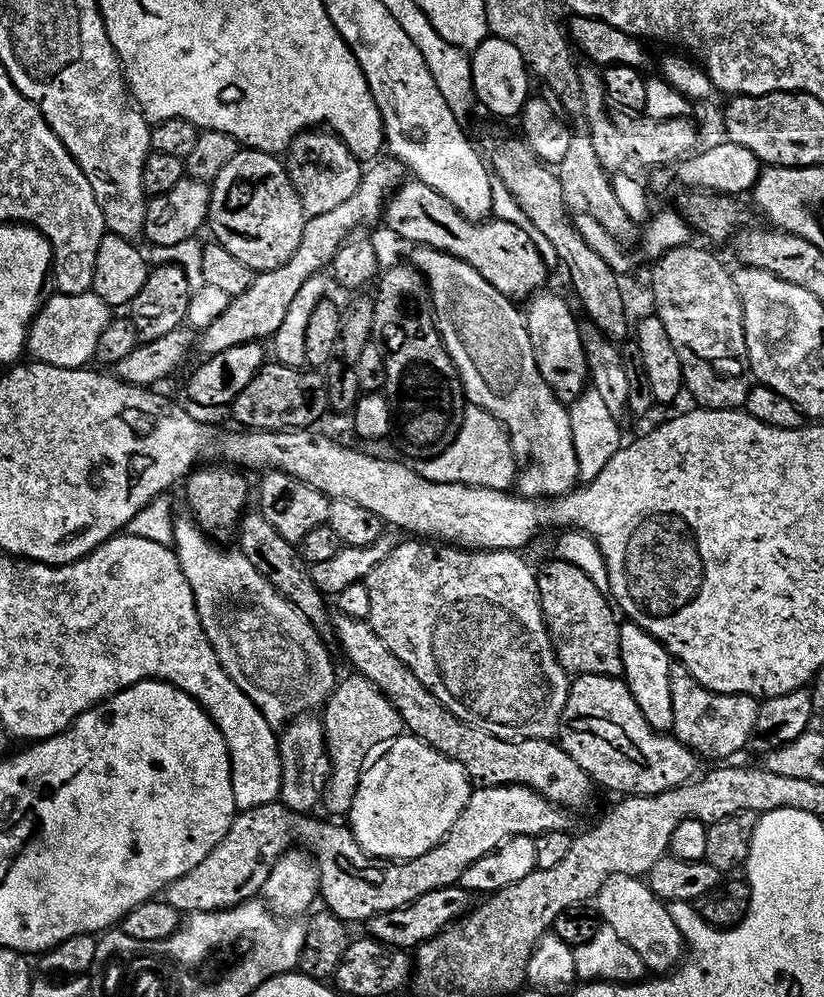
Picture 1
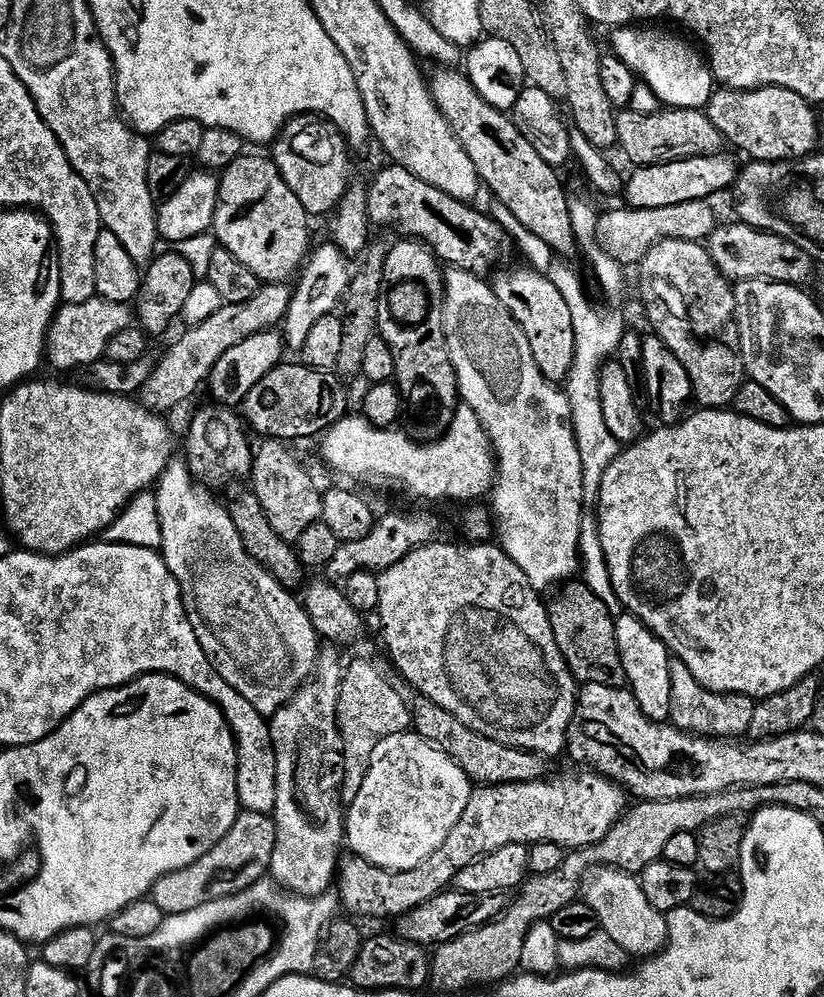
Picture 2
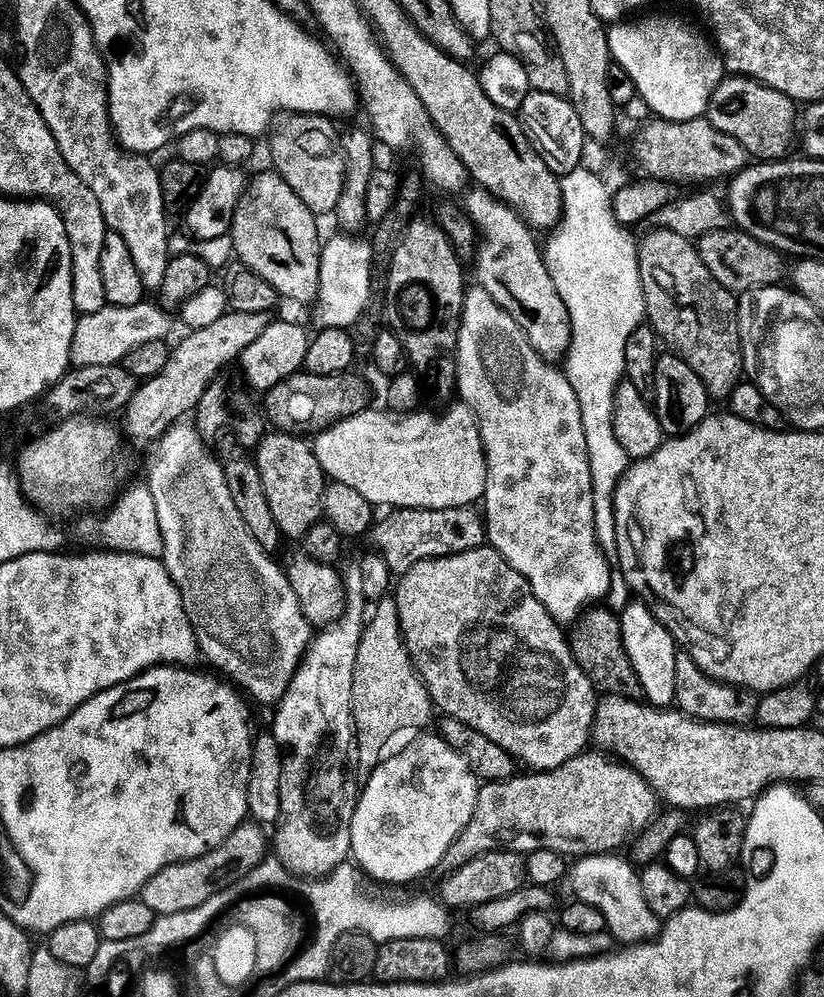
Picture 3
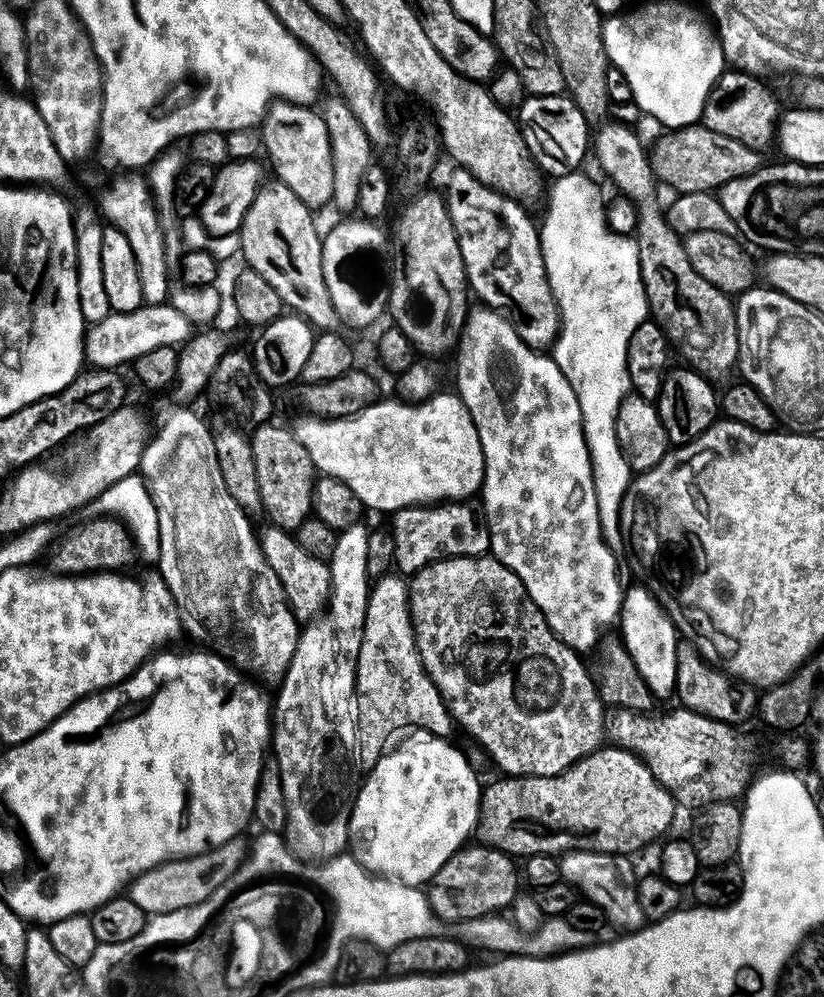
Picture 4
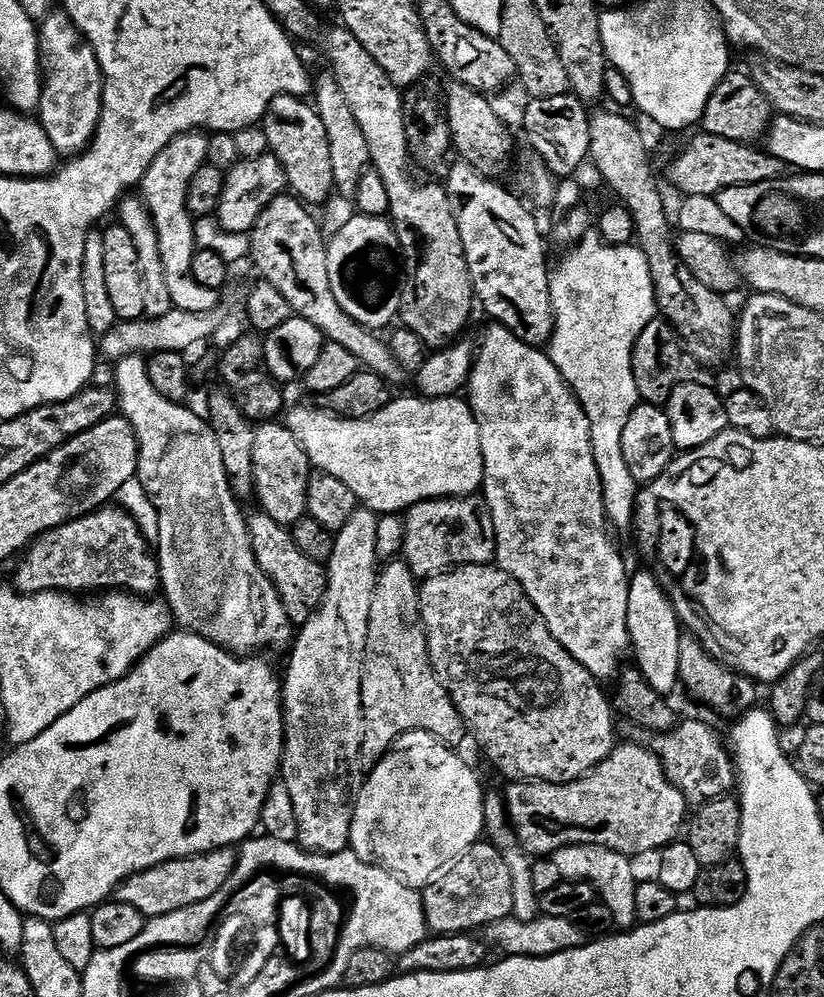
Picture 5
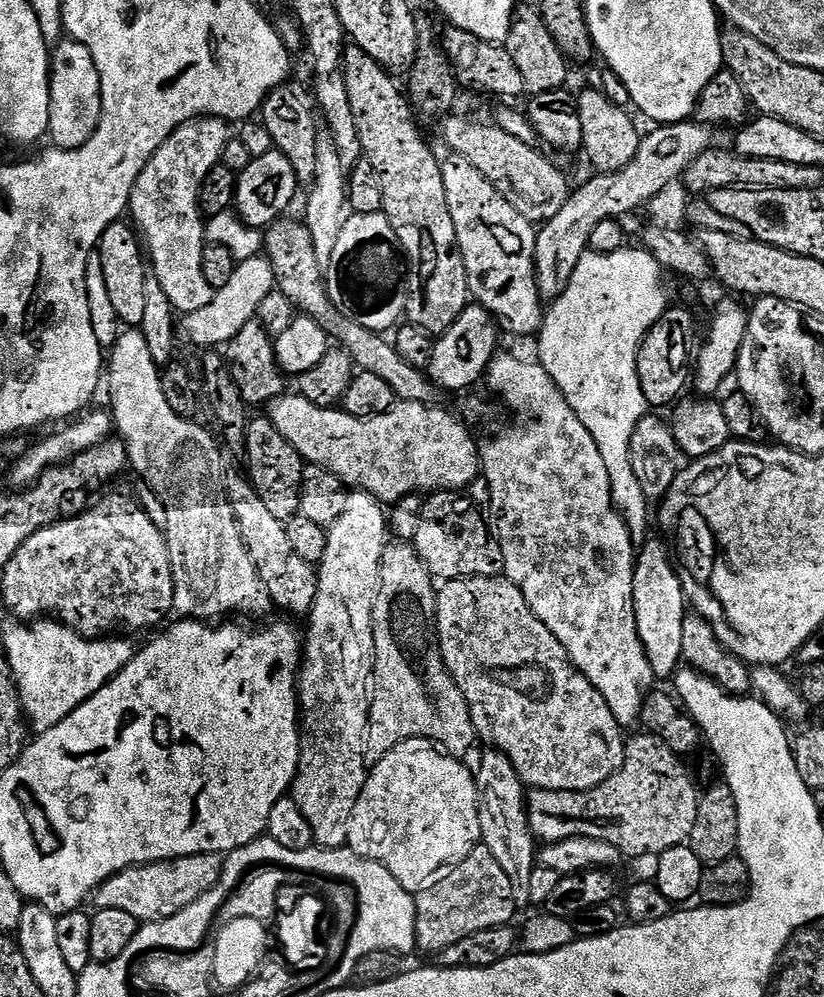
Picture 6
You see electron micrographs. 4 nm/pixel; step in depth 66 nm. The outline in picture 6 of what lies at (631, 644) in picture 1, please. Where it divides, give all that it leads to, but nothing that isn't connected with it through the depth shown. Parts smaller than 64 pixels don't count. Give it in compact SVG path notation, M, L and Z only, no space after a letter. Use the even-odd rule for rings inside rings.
M649 538L639 545L634 570L634 610L638 634L648 651L655 675L672 678L682 664L682 622L686 601L680 573L673 560L673 549L669 541L664 540Z

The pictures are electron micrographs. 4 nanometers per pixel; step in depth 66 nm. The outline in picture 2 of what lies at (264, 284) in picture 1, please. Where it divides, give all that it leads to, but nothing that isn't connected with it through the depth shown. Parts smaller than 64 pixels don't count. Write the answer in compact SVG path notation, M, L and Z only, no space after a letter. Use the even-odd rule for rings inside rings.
M287 283L268 284L261 287L254 299L244 304L225 303L214 318L185 331L185 336L169 350L160 366L153 369L152 376L138 393L144 407L157 414L168 414L171 408L186 403L199 390L200 383L211 377L216 363L228 350L234 350L251 336L275 329L292 304L292 292L288 287Z

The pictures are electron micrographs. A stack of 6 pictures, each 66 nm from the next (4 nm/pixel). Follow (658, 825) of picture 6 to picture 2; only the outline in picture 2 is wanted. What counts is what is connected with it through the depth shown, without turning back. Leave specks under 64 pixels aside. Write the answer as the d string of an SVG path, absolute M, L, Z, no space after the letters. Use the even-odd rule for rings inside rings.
M587 770L588 772L580 772L577 776L560 776L557 780L553 778L541 778L534 782L526 782L525 784L494 784L491 786L484 786L479 789L473 795L472 800L468 803L468 809L464 812L464 816L458 822L458 826L449 836L446 841L435 854L432 855L431 860L427 864L421 864L419 868L414 870L406 870L405 872L388 872L384 868L374 866L370 861L363 860L361 856L352 854L341 863L338 869L338 888L340 884L340 890L338 889L339 897L342 899L343 907L349 908L353 912L351 915L356 916L400 916L400 918L407 917L409 912L413 912L416 908L421 908L426 902L430 902L436 896L440 896L443 892L449 891L456 883L456 875L462 870L466 870L471 864L475 864L476 861L481 860L483 856L489 856L494 854L498 850L502 850L506 846L514 846L515 844L553 844L554 846L562 846L566 850L579 850L581 848L589 848L602 842L615 826L621 820L621 817L628 812L630 808L630 796L627 791L621 785L617 784L616 781L608 779L606 776L601 776L599 772L595 770Z

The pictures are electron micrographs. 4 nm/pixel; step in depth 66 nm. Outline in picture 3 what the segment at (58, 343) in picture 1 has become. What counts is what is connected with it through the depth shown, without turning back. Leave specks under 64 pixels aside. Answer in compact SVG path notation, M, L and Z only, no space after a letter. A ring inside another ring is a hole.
M146 300L130 307L107 304L94 314L81 315L76 321L74 342L71 344L71 365L75 368L119 365L136 347L167 339L172 328L169 316L157 303L151 304Z

